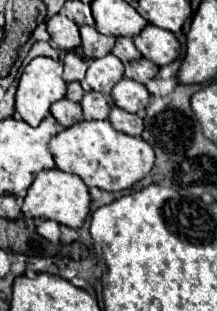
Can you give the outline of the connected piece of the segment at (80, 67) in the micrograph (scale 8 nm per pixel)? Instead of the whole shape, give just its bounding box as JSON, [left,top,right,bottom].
[62,52,88,82]

